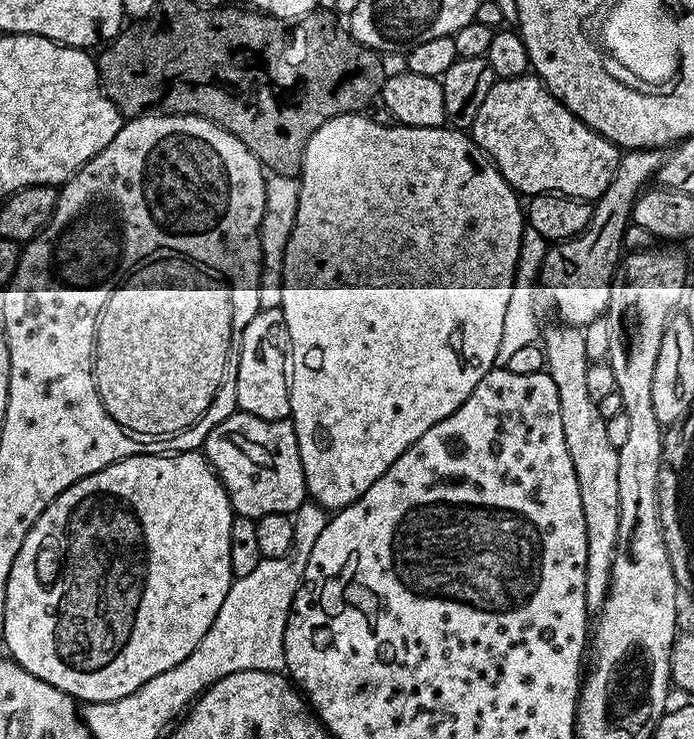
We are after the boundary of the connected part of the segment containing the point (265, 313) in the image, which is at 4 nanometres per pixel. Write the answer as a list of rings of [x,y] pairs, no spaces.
[[[261,308],[250,318],[246,330],[242,334],[240,343],[240,361],[238,362],[238,378],[236,379],[236,407],[239,411],[249,412],[258,418],[267,420],[286,420],[292,415],[290,406],[290,394],[288,386],[290,383],[290,330],[286,326],[284,309]]]

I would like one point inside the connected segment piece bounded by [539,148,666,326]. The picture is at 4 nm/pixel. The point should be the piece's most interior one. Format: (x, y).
(578, 273)

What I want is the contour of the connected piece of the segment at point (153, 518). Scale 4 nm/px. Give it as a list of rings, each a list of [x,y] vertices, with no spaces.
[[[196,450],[159,456],[131,456],[74,482],[74,486],[58,494],[58,498],[54,498],[54,502],[42,510],[26,534],[22,550],[18,550],[18,558],[14,558],[14,566],[10,566],[6,602],[2,606],[7,655],[30,670],[30,674],[36,678],[42,678],[42,682],[50,682],[50,686],[85,705],[114,702],[118,698],[126,698],[126,694],[134,694],[134,690],[150,682],[154,674],[162,674],[162,670],[178,666],[178,662],[182,662],[182,658],[186,658],[194,646],[202,642],[206,630],[210,630],[218,614],[218,606],[222,606],[234,579],[230,562],[230,526],[233,515],[232,503],[222,482],[207,458]]]

